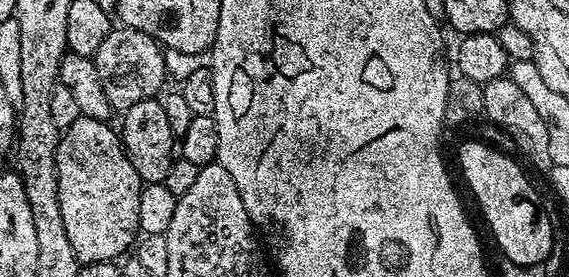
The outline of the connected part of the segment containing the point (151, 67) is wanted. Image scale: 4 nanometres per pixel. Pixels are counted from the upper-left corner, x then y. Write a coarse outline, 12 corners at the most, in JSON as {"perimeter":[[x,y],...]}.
{"perimeter":[[112,27],[93,59],[119,114],[156,99],[169,80],[164,49]]}

